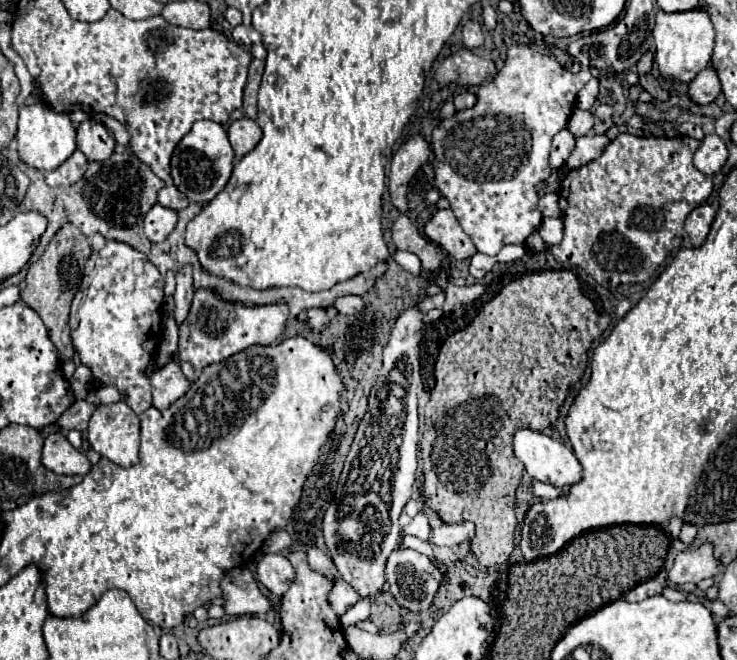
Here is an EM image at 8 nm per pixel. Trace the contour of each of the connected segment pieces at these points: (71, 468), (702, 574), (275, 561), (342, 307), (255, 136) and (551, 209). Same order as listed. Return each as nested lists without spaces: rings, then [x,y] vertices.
[[[55,432],[55,434],[49,434],[45,438],[43,466],[53,470],[55,474],[85,476],[91,468],[91,462],[83,452],[75,450],[61,432]]]
[[[703,544],[697,550],[687,548],[685,552],[679,552],[675,556],[675,564],[669,570],[669,582],[675,586],[685,582],[697,584],[703,578],[713,578],[719,568],[721,564],[713,558],[713,550],[709,544]]]
[[[263,554],[257,564],[257,580],[275,596],[283,596],[295,578],[291,562],[283,554]]]
[[[343,296],[335,302],[335,308],[339,310],[339,314],[353,316],[353,314],[359,314],[365,310],[365,302],[361,296]]]
[[[249,118],[233,120],[227,126],[227,134],[229,134],[229,142],[235,150],[235,158],[243,158],[245,154],[249,154],[263,138],[263,132],[257,126],[257,122],[249,120]]]
[[[545,194],[539,198],[539,210],[543,216],[555,216],[559,218],[559,204],[557,204],[557,194]]]

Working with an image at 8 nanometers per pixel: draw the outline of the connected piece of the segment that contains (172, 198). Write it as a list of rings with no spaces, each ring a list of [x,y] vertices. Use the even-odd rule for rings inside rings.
[[[165,186],[165,188],[159,190],[159,204],[179,212],[179,210],[185,210],[189,206],[189,200],[175,186]]]

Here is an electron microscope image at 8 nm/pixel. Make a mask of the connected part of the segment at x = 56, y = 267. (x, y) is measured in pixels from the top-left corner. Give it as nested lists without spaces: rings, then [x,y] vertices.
[[[65,224],[53,236],[53,240],[49,242],[43,256],[29,266],[25,286],[21,290],[21,302],[25,306],[31,306],[41,316],[41,320],[49,332],[49,338],[59,352],[61,362],[73,360],[73,354],[75,354],[75,348],[73,348],[71,336],[69,336],[67,320],[69,320],[69,308],[71,308],[75,290],[79,290],[79,286],[81,286],[83,266],[85,266],[89,256],[91,256],[91,246],[89,246],[87,238],[75,226]]]

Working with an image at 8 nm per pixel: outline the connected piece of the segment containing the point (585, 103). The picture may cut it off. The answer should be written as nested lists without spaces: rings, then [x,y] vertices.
[[[591,78],[591,80],[585,84],[585,88],[579,92],[579,96],[577,96],[577,106],[579,106],[581,110],[591,110],[591,106],[595,104],[597,94],[599,94],[599,78]]]

